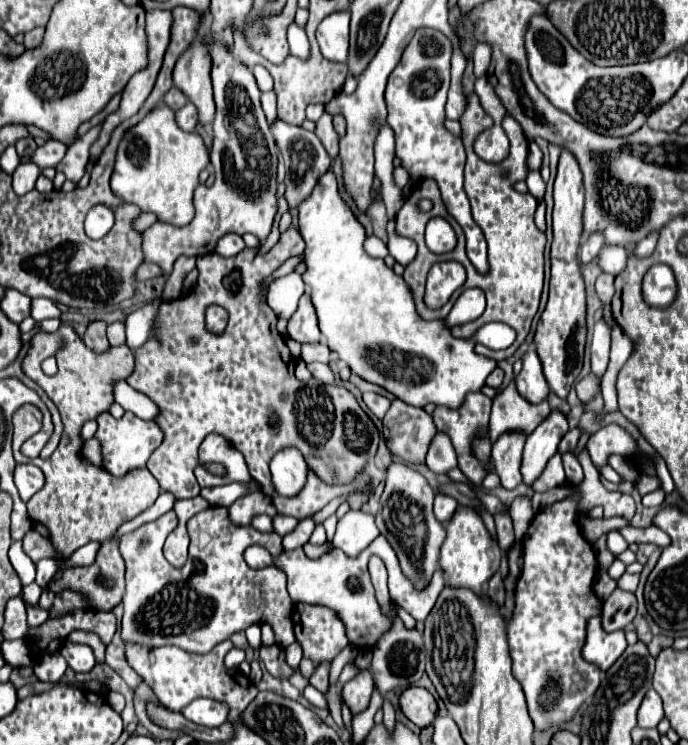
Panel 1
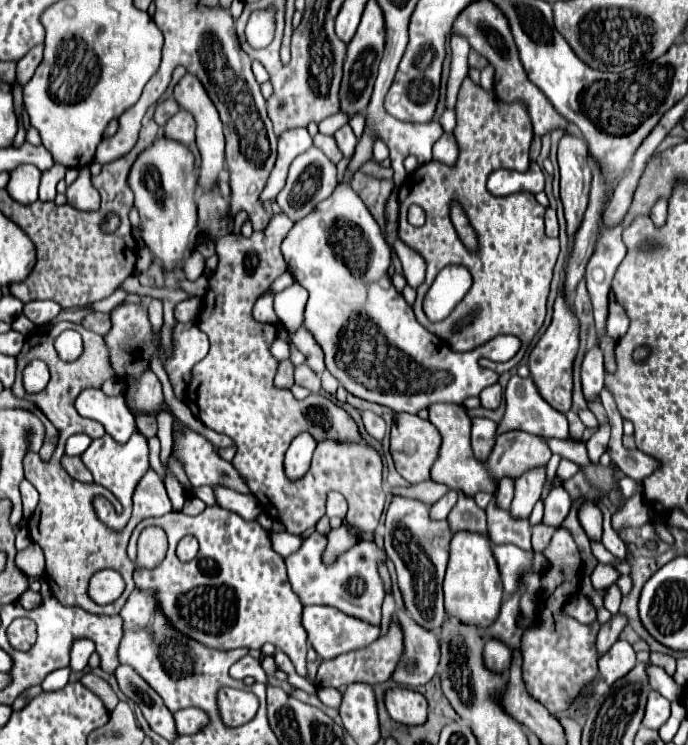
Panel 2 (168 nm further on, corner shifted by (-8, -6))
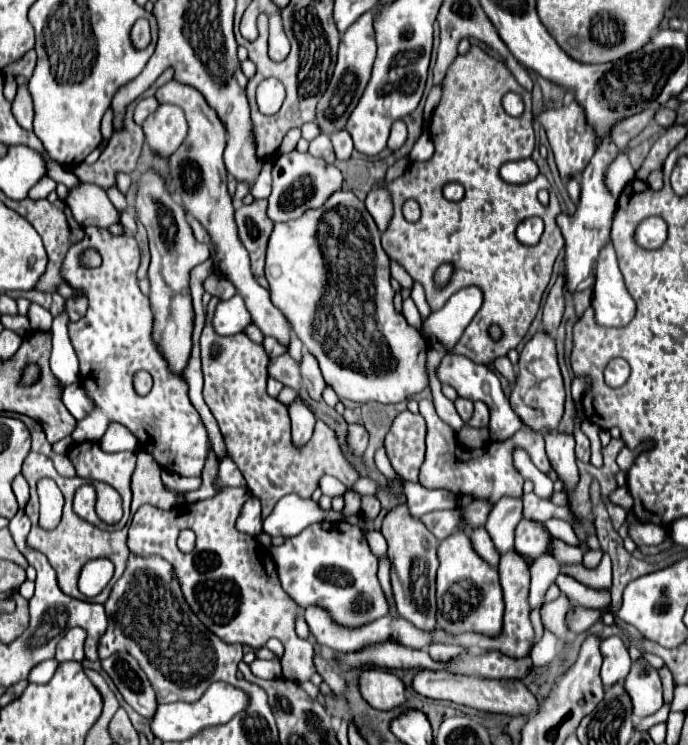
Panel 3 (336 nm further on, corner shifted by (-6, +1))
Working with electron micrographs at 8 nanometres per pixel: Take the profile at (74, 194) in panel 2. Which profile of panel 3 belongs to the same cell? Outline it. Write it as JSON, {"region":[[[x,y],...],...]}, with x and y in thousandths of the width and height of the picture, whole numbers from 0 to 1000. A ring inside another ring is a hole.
{"region":[[[115,244],[106,250],[94,266],[94,274],[103,279],[106,293],[118,303],[158,306],[161,301],[173,298],[173,287],[156,258],[129,244]]]}

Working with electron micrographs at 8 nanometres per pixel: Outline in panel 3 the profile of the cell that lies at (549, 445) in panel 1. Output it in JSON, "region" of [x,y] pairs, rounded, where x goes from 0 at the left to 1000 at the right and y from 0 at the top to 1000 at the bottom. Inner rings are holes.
{"region":[[[728,668],[711,690],[705,711],[714,717],[719,736],[734,744],[746,738],[746,711],[760,695],[760,674],[757,668]]]}

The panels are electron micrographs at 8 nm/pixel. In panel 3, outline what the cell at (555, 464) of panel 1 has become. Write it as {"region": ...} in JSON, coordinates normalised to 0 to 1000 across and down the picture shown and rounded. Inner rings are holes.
{"region":[[[804,722],[804,733],[798,733],[798,744],[815,757],[815,760],[833,760],[847,754],[847,738],[842,733],[827,733],[810,722]]]}

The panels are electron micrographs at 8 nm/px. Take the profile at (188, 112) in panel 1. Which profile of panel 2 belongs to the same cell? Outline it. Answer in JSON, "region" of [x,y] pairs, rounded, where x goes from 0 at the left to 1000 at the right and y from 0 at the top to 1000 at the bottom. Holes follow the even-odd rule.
{"region":[[[263,146],[260,152],[254,152],[237,170],[237,184],[251,187],[257,192],[275,195],[283,189],[283,160],[278,157],[278,152],[272,152],[269,146]]]}

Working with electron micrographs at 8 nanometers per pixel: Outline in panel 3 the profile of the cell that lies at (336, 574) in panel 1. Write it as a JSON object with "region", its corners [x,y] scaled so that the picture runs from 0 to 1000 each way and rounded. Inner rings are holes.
{"region":[[[461,701],[438,717],[394,736],[408,787],[438,813],[467,813],[499,840],[528,840],[563,827],[565,813],[548,779],[548,749],[539,744],[522,706],[504,701]]]}

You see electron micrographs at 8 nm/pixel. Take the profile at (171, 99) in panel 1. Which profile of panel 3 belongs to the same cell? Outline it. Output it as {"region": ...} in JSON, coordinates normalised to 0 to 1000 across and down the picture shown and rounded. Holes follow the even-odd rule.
{"region":[[[222,129],[202,134],[202,140],[199,140],[199,145],[196,145],[196,164],[199,164],[199,166],[211,164],[211,158],[214,158],[222,148],[228,148],[228,142],[231,142],[231,137],[228,137],[228,132],[222,132]]]}

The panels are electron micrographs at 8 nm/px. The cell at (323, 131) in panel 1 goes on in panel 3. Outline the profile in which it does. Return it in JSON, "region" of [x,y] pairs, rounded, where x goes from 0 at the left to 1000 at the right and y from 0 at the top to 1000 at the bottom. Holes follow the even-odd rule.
{"region":[[[464,180],[458,188],[452,188],[452,193],[449,193],[449,207],[455,207],[458,212],[469,212],[472,217],[484,220],[487,207],[484,207],[484,196],[481,196],[478,183],[475,183],[475,180]]]}

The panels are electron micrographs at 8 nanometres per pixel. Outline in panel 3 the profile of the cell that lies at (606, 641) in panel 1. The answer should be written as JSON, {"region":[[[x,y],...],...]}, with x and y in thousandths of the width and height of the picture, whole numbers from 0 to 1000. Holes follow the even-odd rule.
{"region":[[[885,854],[874,862],[876,894],[874,894],[874,913],[879,921],[891,921],[894,915],[906,913],[917,899],[917,883],[911,875],[908,862],[900,854]]]}

